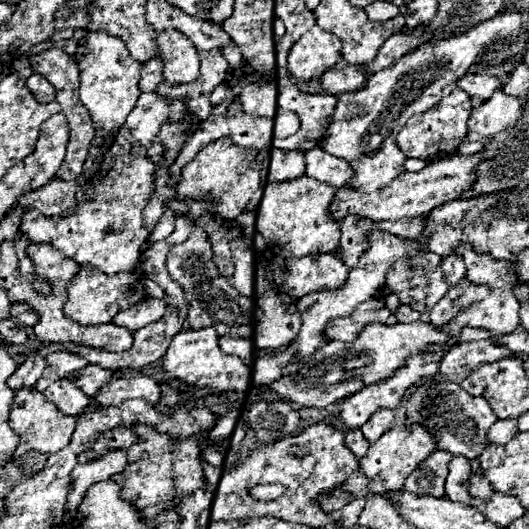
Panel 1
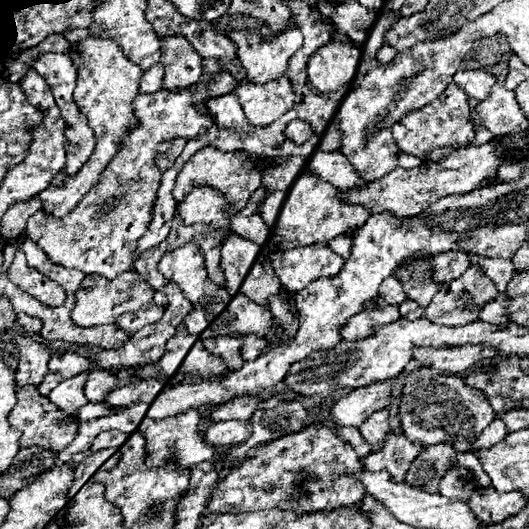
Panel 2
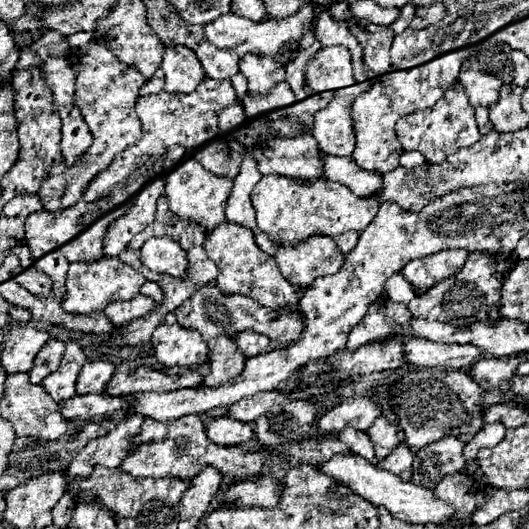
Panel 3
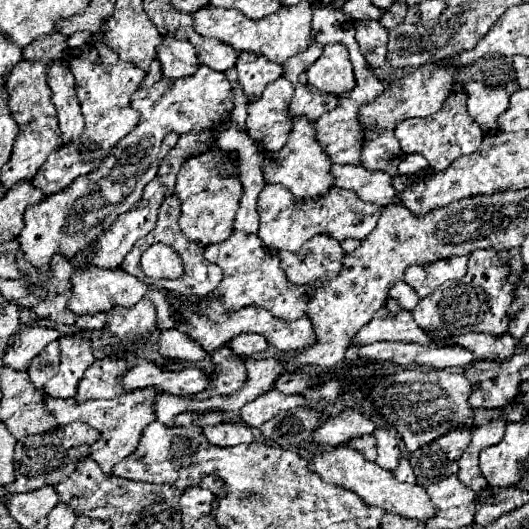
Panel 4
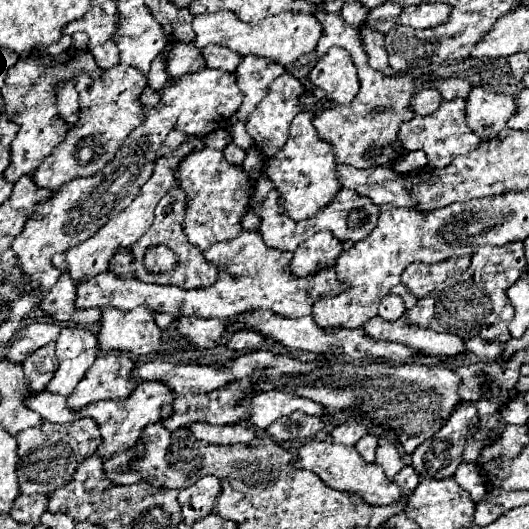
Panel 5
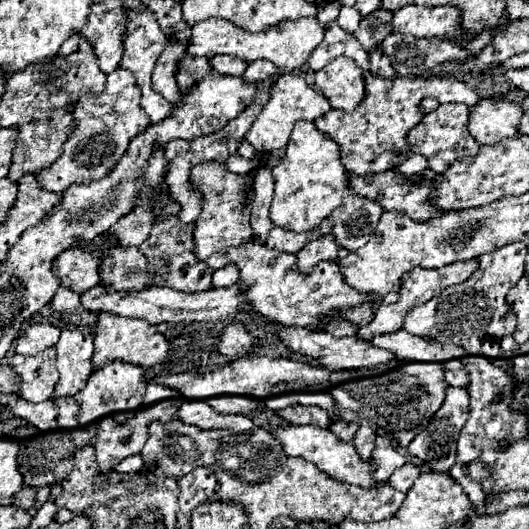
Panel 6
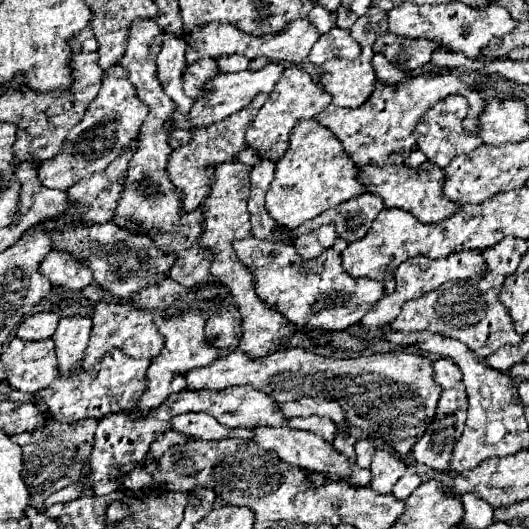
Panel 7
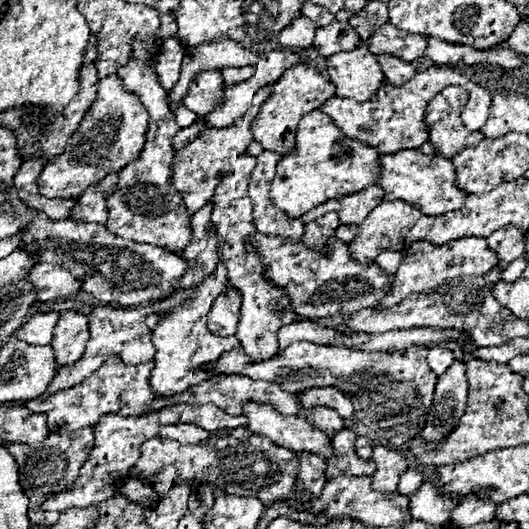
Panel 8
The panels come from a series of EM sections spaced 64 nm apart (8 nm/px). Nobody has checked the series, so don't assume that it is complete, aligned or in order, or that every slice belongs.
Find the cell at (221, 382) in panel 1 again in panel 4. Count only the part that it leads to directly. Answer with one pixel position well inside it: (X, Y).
(178, 348)

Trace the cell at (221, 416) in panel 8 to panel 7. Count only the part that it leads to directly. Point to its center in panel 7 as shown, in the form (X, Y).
(202, 426)

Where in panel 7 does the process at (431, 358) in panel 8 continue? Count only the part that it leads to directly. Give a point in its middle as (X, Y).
(446, 373)

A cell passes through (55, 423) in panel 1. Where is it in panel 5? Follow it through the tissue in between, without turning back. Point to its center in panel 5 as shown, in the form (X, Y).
(8, 378)

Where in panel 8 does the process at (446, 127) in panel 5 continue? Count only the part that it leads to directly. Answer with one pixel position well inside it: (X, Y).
(448, 134)

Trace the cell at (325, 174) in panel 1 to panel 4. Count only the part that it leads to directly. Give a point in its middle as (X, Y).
(377, 187)

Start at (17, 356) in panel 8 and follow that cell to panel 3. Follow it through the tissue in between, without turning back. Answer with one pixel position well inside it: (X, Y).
(48, 361)

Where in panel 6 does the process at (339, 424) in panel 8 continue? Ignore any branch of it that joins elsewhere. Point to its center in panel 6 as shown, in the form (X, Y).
(295, 415)

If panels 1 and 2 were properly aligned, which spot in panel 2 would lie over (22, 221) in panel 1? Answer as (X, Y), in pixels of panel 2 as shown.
(25, 225)

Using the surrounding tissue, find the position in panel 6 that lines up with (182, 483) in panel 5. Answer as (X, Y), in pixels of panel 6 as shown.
(179, 471)

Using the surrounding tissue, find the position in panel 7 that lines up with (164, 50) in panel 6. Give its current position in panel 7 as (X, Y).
(163, 46)

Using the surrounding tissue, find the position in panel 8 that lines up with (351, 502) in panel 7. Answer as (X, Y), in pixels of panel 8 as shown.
(353, 493)

